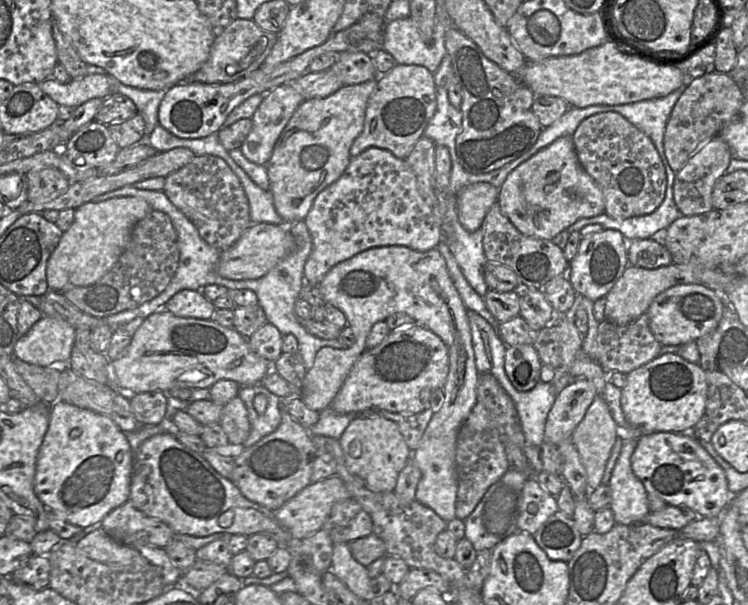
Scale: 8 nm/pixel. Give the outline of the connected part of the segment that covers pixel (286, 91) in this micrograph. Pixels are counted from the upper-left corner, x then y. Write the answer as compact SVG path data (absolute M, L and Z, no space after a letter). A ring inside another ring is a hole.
M291 82L267 92L251 118L252 128L239 148L242 154L255 164L266 165L283 129L303 101Z

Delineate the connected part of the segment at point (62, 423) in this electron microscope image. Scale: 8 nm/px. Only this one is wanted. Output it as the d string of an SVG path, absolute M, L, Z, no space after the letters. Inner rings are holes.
M57 400L50 406L50 420L39 449L34 492L50 512L88 533L104 517L129 501L134 455L126 434L104 415Z

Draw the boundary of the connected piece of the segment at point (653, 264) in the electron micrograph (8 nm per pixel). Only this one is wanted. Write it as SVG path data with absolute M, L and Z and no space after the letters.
M634 239L627 244L629 265L655 269L673 263L670 252L655 239Z

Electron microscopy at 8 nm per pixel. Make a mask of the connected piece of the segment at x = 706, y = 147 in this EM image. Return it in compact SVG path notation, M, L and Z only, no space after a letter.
M716 135L704 143L689 158L685 166L676 173L674 180L673 197L681 215L699 215L714 209L712 204L714 185L725 174L731 159L731 150L720 135Z

